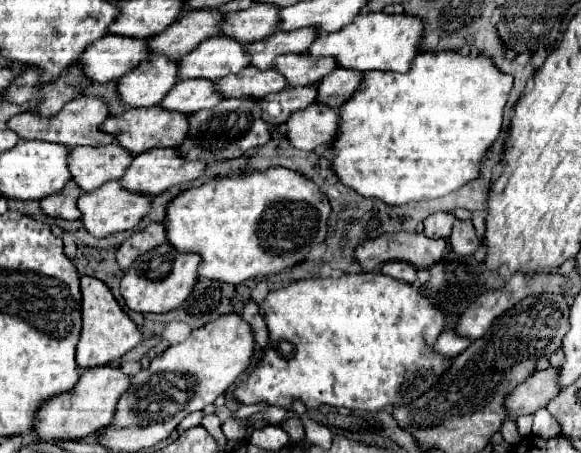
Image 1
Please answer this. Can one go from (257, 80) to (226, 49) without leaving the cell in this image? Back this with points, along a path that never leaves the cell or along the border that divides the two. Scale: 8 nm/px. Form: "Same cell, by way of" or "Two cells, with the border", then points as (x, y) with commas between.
Two cells, with the border (215, 82), (216, 80), (222, 79), (224, 76), (235, 74), (236, 72), (242, 71), (245, 67), (249, 67), (249, 65), (251, 64)

